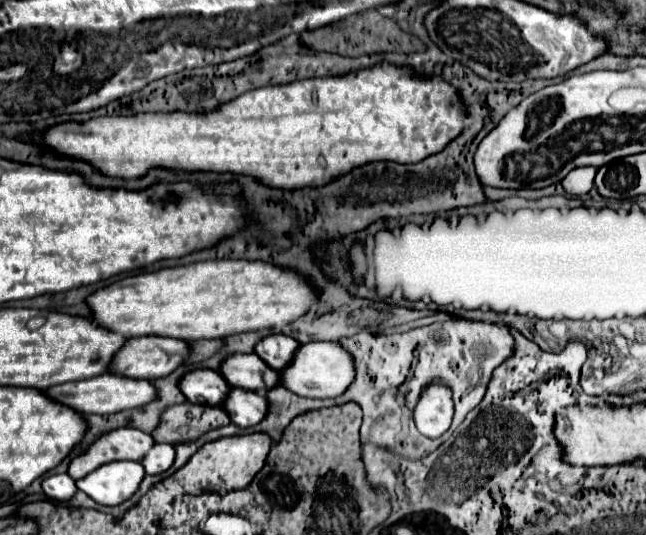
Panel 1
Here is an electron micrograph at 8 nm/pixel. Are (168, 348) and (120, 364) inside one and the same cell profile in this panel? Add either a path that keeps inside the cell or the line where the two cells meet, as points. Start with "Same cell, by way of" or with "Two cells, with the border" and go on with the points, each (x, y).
Same cell, by way of (155, 341)

